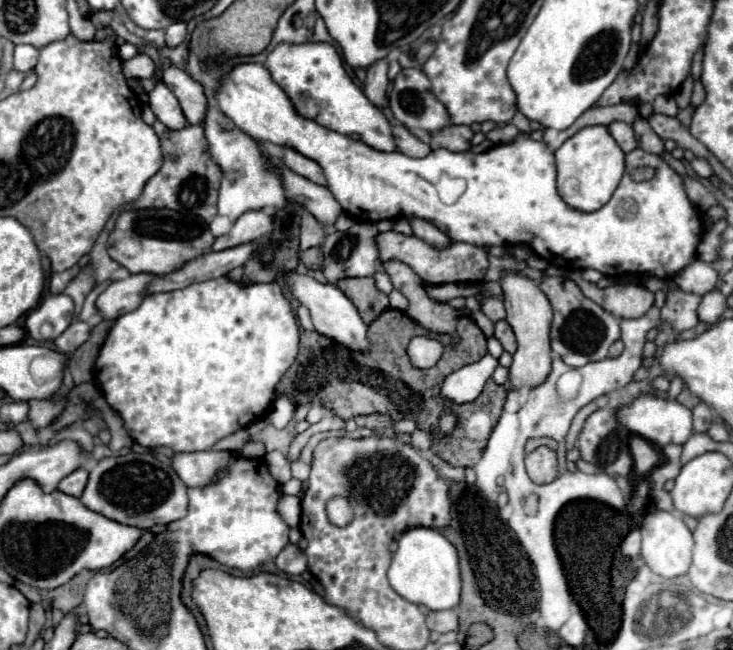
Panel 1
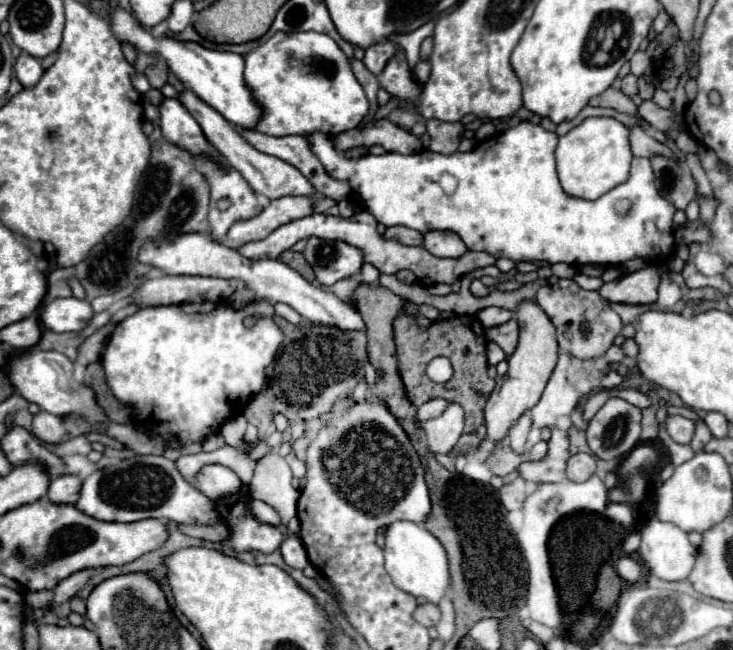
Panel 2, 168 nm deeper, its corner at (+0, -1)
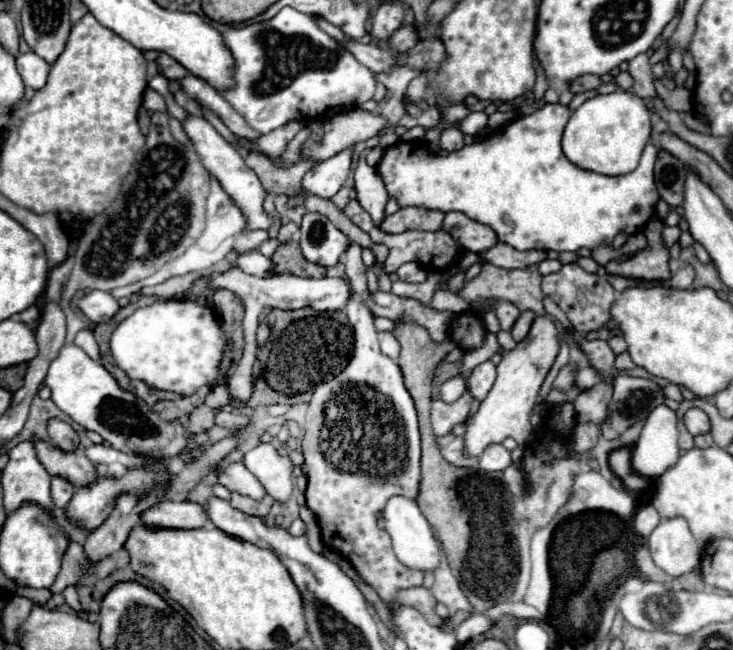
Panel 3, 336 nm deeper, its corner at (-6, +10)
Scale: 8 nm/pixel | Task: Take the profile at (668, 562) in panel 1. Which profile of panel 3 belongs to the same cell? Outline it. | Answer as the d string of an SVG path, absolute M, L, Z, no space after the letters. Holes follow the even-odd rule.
M683 518L663 520L647 540L655 566L671 576L683 576L699 566L699 546Z

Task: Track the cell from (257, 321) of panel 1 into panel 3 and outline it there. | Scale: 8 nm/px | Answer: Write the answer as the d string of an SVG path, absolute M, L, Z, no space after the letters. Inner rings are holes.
M167 300L139 308L111 334L113 358L129 378L183 396L191 396L215 380L223 348L223 332L215 312L191 300Z

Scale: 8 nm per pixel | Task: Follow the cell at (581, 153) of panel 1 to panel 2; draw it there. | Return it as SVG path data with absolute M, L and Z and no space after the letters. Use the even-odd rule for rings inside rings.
M589 117L559 139L555 157L563 191L577 199L595 201L629 177L629 163L633 159L629 149L629 129L609 117Z

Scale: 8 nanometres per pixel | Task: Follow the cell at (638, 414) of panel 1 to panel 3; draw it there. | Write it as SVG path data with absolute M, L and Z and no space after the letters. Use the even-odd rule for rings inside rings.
M691 408L691 410L687 410L687 414L685 414L685 420L683 420L683 422L685 422L687 430L689 430L693 436L711 432L709 416L707 416L703 410L699 410L699 408Z

